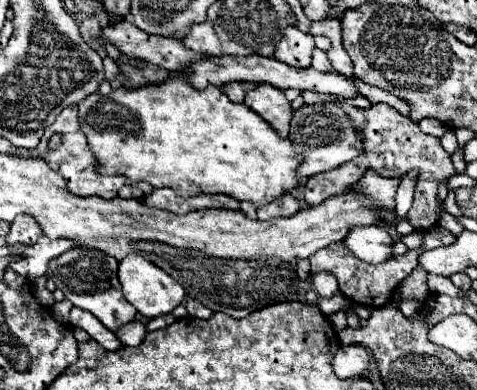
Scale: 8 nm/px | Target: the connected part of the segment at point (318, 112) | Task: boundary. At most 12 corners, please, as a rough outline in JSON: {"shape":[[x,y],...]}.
{"shape":[[338,103],[302,105],[290,141],[298,177],[332,171],[364,151]]}

